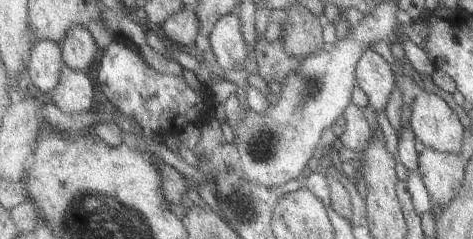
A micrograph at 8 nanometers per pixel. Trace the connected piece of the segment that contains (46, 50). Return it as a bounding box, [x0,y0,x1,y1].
[26,40,65,93]

